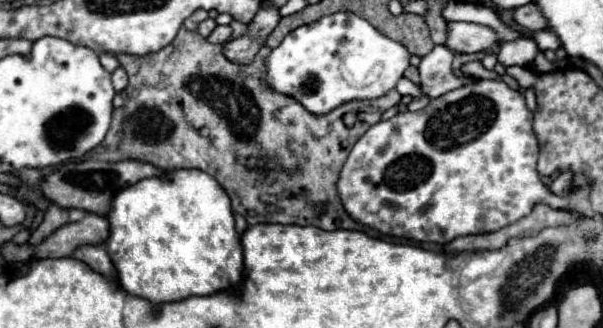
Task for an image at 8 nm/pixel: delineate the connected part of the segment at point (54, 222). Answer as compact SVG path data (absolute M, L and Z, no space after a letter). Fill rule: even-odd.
M51 204L47 214L45 214L45 220L41 222L41 226L31 234L29 238L29 244L41 244L41 240L45 240L45 236L51 236L57 228L65 226L69 222L67 218L67 210L59 208L57 204Z

